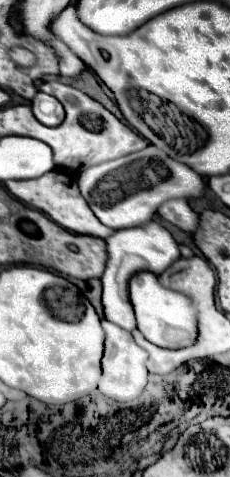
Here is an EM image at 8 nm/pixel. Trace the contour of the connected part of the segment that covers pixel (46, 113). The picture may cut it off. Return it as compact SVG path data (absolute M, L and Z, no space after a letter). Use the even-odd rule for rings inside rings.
M39 91L33 101L33 115L43 123L43 125L61 125L65 119L65 109L61 105L59 99L55 99L53 95L47 95L43 91Z

